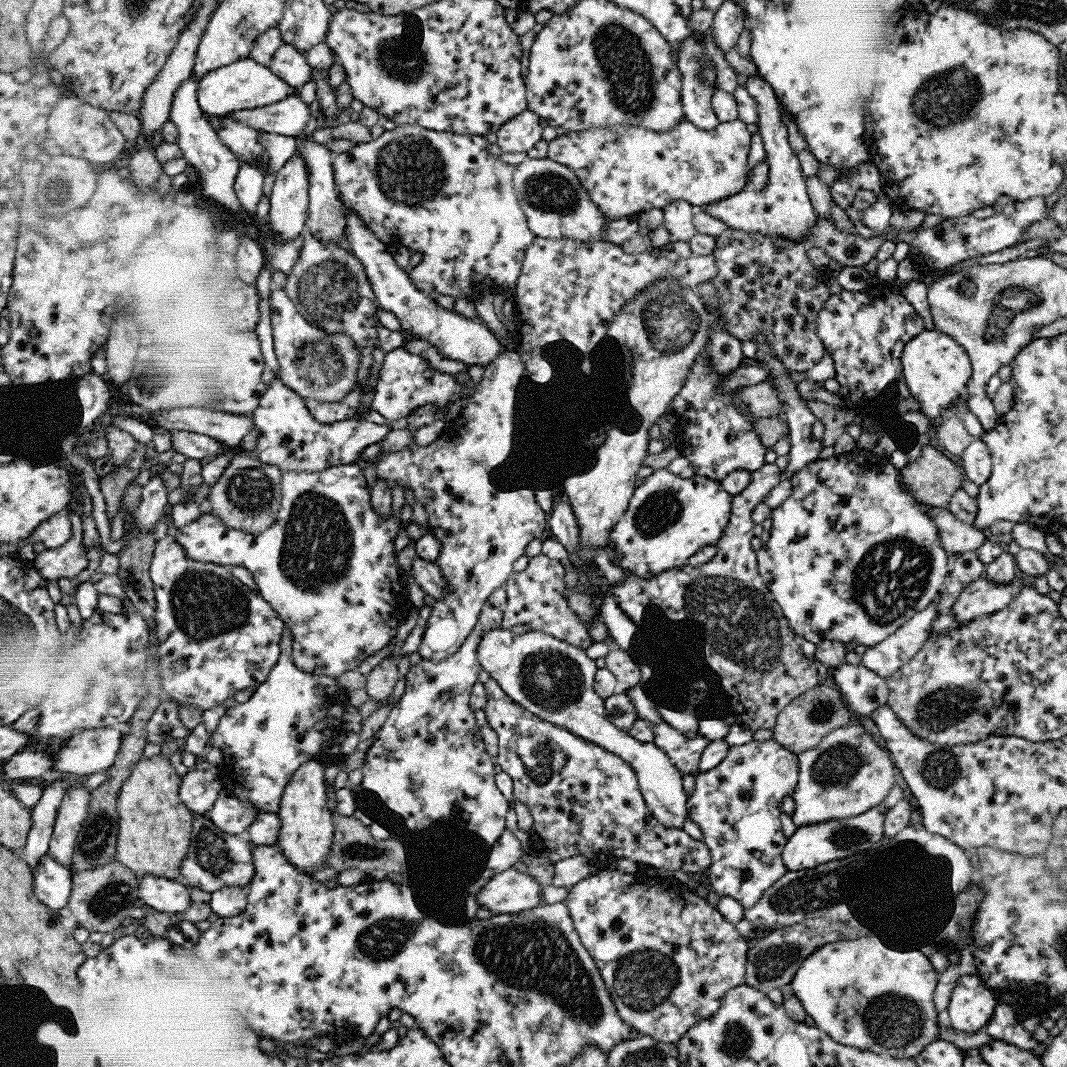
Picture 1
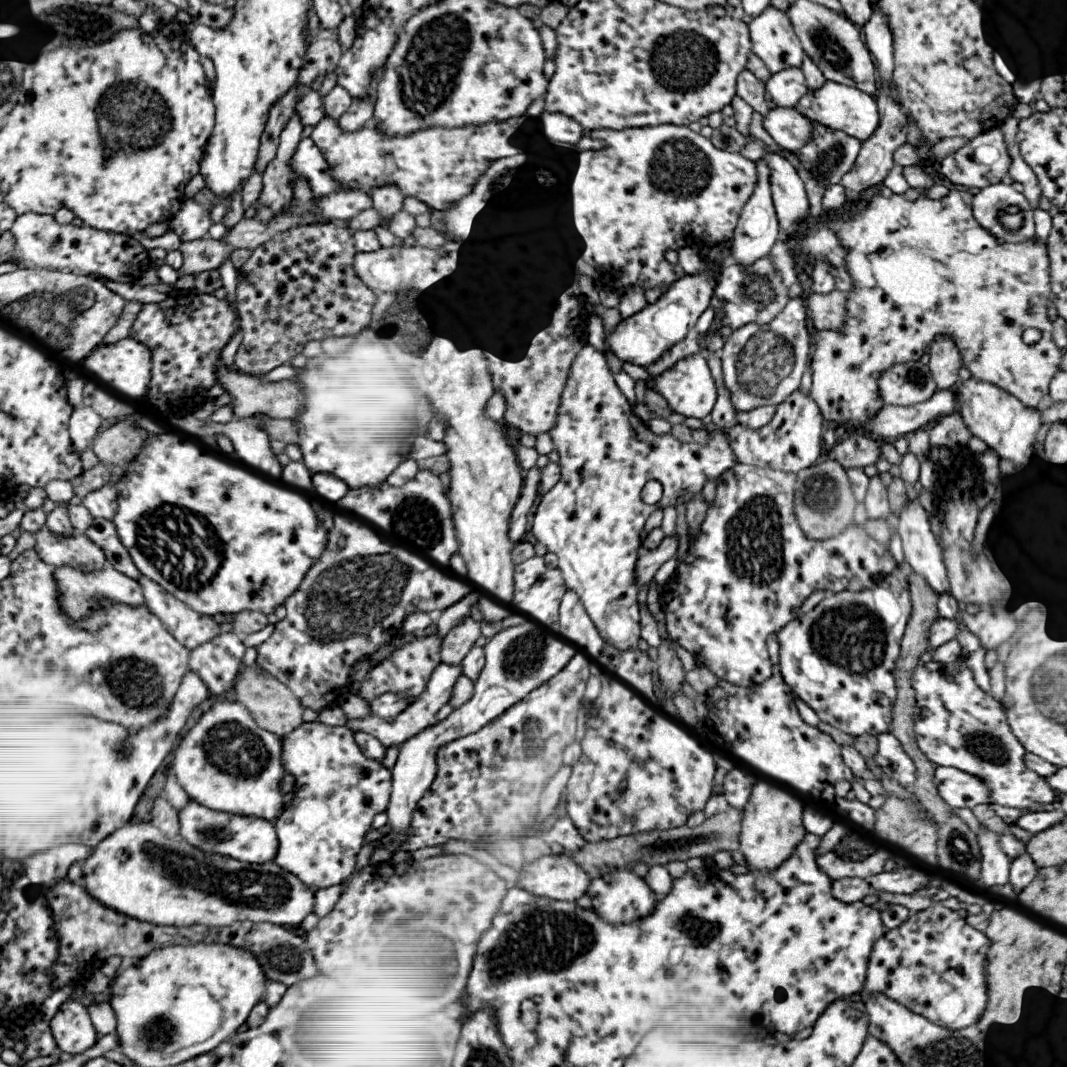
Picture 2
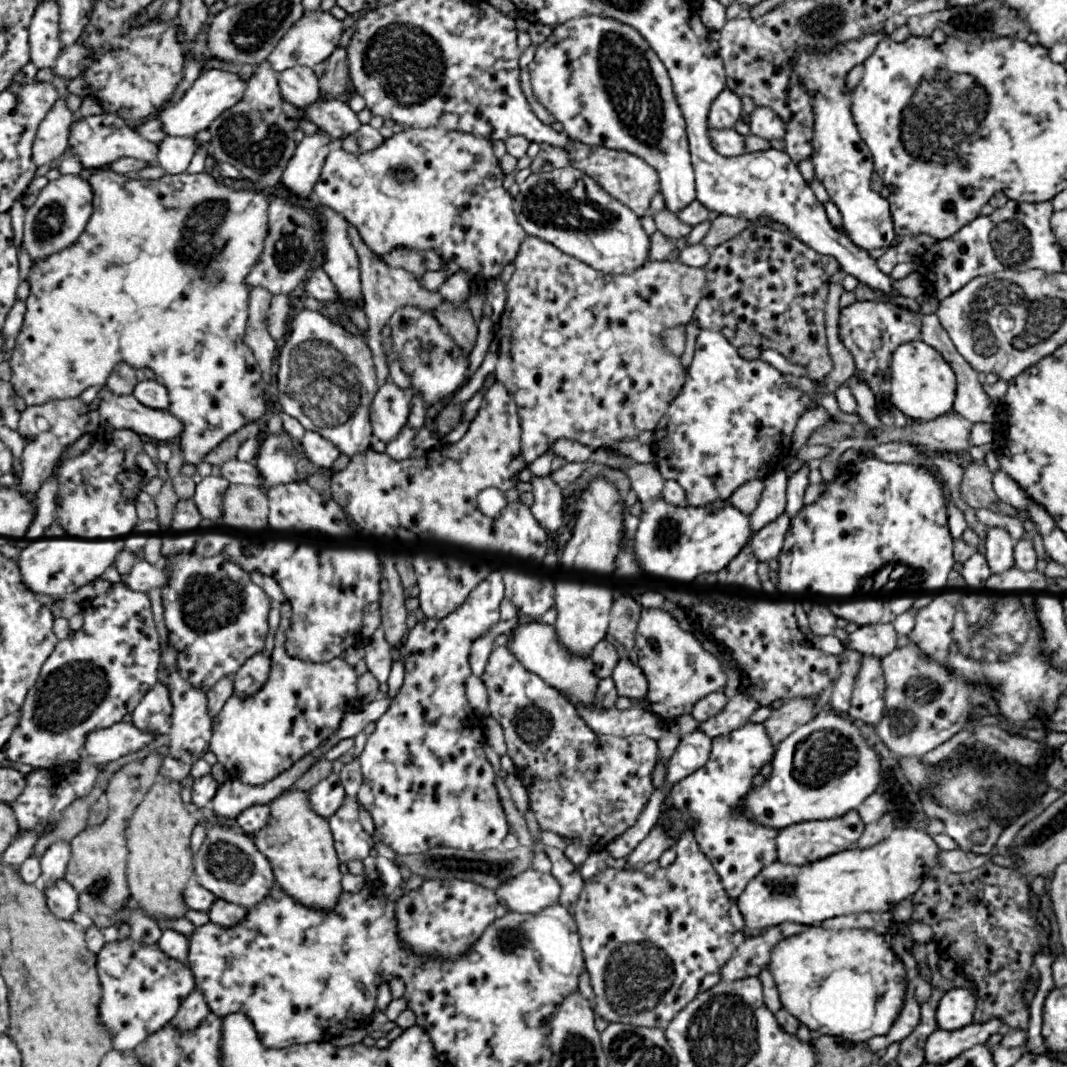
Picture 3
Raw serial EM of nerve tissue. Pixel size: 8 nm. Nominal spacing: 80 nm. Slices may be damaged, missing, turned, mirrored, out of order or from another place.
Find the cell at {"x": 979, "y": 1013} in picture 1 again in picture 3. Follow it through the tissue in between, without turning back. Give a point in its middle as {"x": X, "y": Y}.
{"x": 955, "y": 1009}

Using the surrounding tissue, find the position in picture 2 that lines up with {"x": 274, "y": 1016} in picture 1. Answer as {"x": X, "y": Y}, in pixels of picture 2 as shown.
{"x": 800, "y": 1001}

